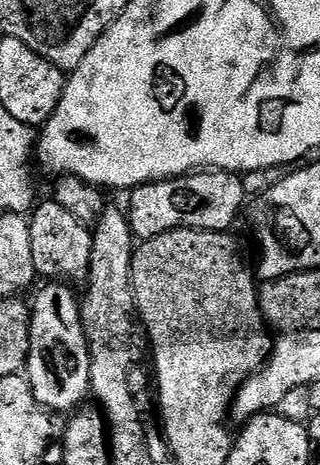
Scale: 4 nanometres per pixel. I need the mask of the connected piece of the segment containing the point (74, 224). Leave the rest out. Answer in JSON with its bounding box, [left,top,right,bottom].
[29,200,93,284]

